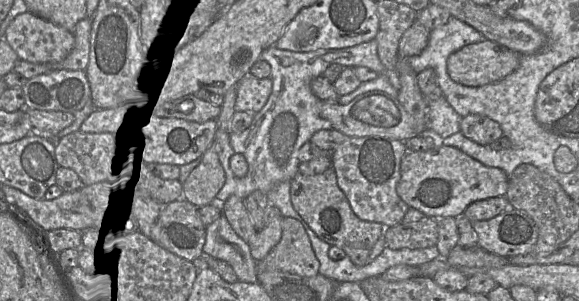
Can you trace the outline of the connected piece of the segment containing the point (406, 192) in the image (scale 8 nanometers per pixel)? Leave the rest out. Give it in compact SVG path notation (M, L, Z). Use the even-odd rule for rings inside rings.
M447 145L430 150L408 150L400 165L400 179L396 186L399 197L409 206L429 217L456 217L477 200L505 196L509 177L500 168L490 167L462 150Z

